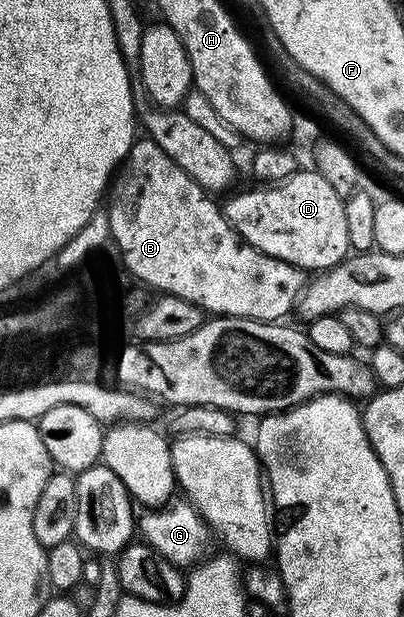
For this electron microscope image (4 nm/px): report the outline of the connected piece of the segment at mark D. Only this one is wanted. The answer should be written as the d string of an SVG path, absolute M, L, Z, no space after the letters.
M298 169L290 179L276 185L253 185L249 191L249 211L253 214L253 236L251 242L256 251L276 259L287 261L293 267L300 267L309 273L328 271L339 266L350 254L347 241L347 213L345 200L341 199L335 187L321 177L314 169Z

